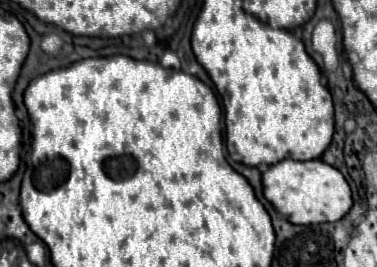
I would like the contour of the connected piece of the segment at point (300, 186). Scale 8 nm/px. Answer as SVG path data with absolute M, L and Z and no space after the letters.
M283 160L279 164L269 166L263 172L263 196L273 204L277 212L281 212L293 224L323 224L323 222L337 222L341 220L353 200L347 180L339 170L325 164L323 160L309 160L309 162L295 162Z

